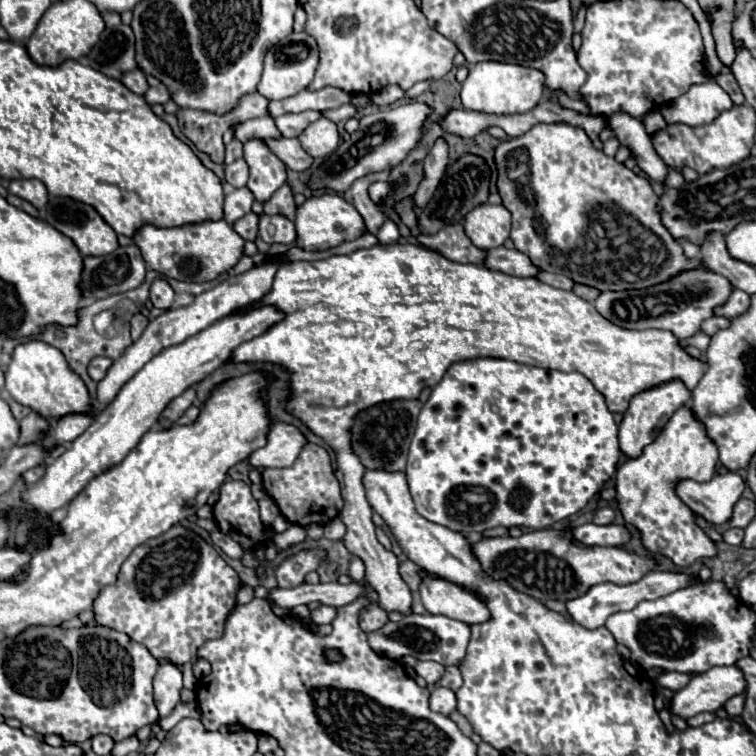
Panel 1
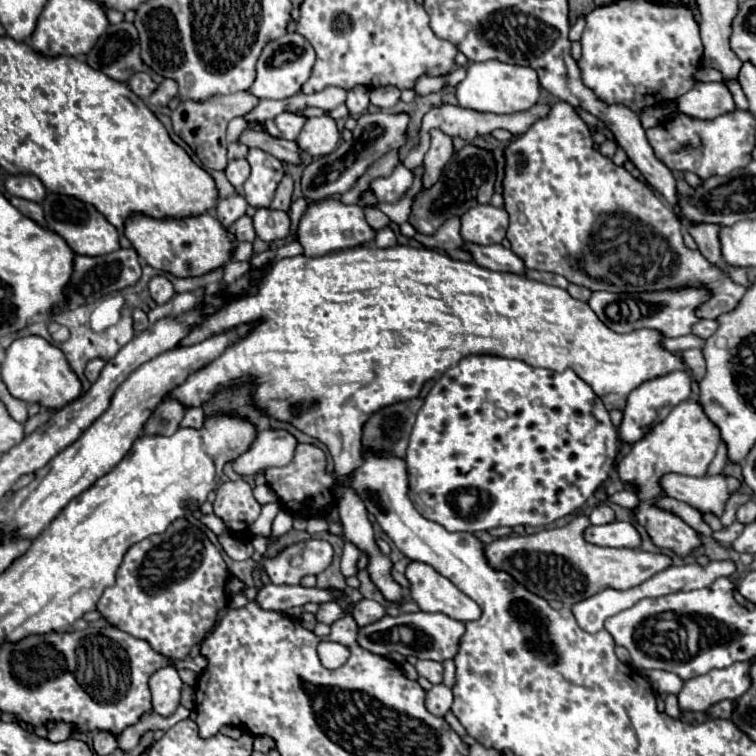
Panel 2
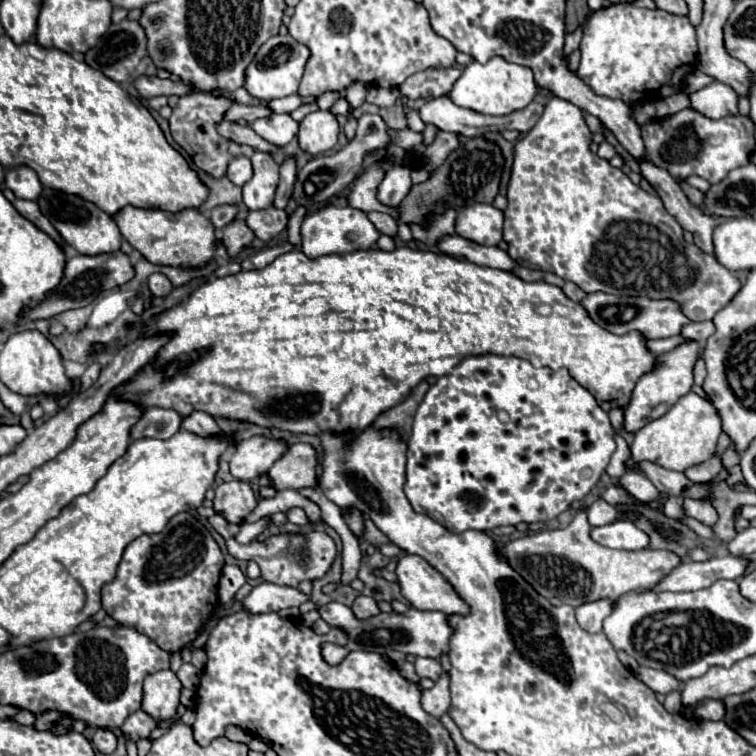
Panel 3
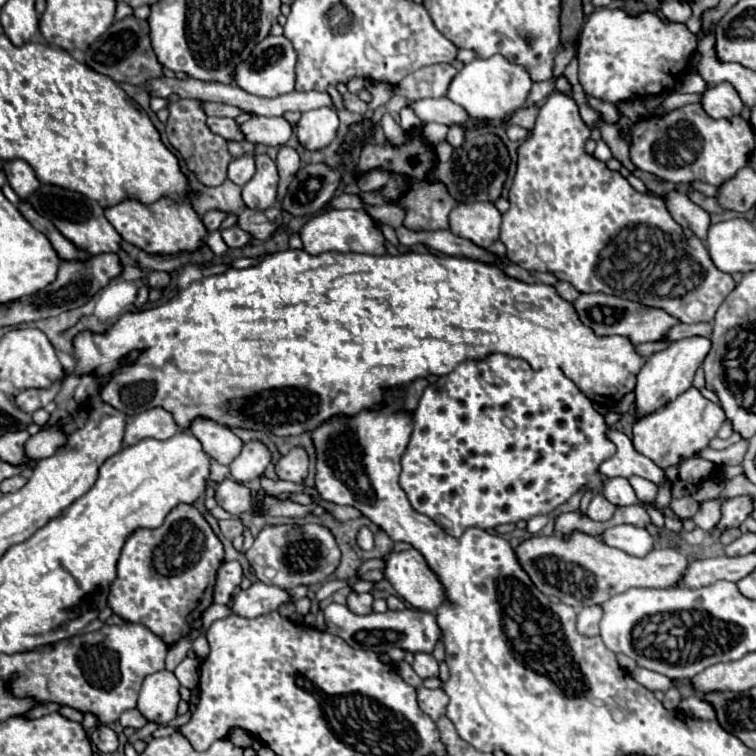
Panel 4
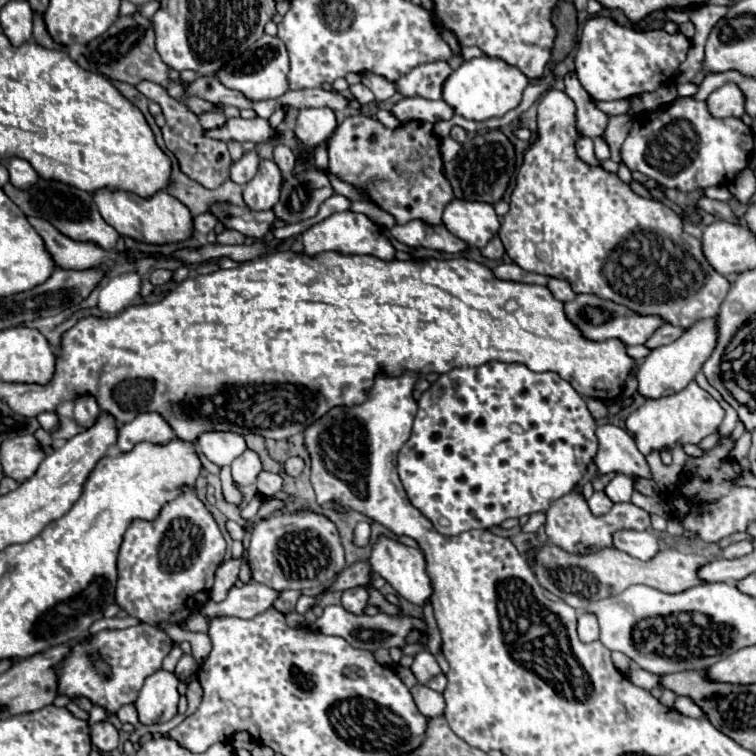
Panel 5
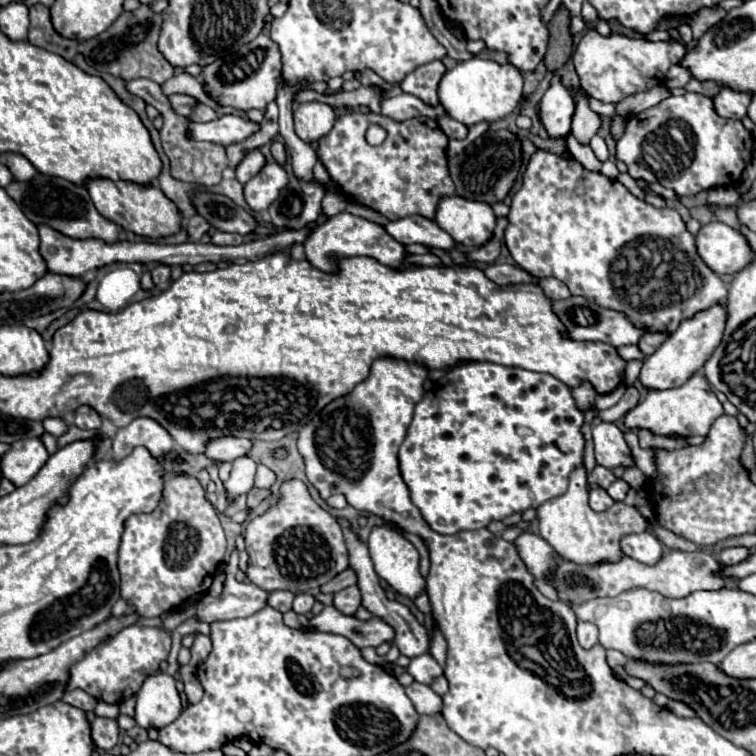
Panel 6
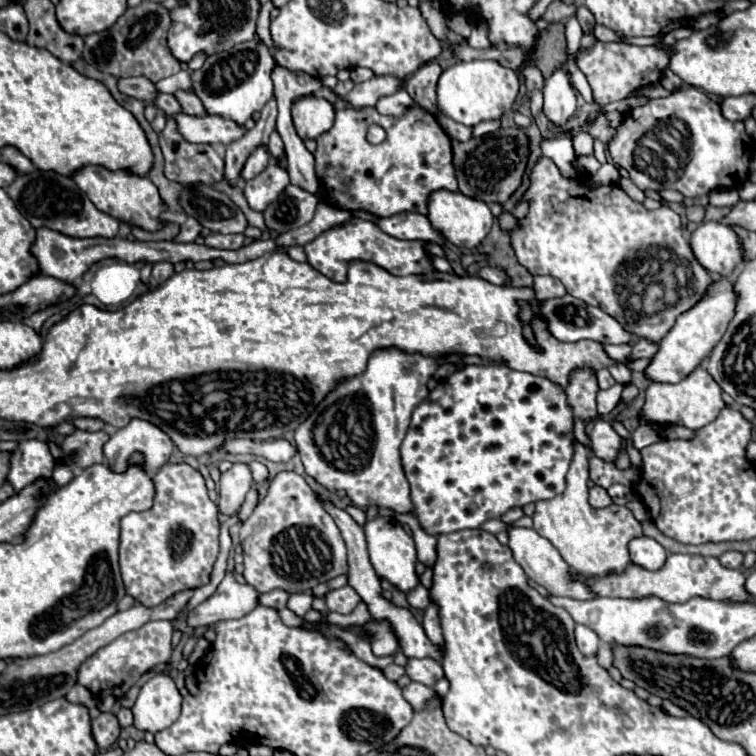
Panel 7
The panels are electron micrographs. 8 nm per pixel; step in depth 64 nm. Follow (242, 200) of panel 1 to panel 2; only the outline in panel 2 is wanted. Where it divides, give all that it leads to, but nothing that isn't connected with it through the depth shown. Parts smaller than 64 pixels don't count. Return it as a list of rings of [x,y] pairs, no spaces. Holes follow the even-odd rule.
[[[238,194],[238,196],[230,196],[230,200],[222,200],[222,204],[216,204],[214,214],[216,214],[218,222],[224,228],[228,228],[234,220],[238,220],[246,212],[246,208],[248,208],[248,204],[246,204],[244,196]]]

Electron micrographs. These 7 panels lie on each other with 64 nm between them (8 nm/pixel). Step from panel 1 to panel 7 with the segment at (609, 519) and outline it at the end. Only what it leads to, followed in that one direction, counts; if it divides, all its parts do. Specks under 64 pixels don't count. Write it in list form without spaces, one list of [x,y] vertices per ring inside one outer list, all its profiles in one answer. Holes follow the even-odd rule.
[[[592,486],[590,488],[590,504],[594,508],[606,508],[606,506],[612,504],[612,500],[610,500],[608,492],[602,486]]]

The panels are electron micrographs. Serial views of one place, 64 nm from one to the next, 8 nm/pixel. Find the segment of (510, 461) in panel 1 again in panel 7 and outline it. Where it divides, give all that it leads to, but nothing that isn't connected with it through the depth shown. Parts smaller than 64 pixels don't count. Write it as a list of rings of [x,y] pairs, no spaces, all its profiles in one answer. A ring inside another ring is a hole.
[[[500,364],[466,366],[464,370],[454,372],[452,376],[442,380],[428,394],[428,398],[414,410],[412,424],[410,424],[410,430],[402,442],[400,452],[402,452],[404,472],[406,472],[406,478],[412,488],[414,514],[416,514],[422,530],[432,536],[450,534],[450,532],[458,532],[458,530],[466,530],[466,528],[478,528],[482,522],[486,522],[490,518],[500,518],[506,510],[510,510],[514,506],[524,506],[528,502],[546,500],[546,498],[554,498],[556,494],[562,494],[564,486],[566,486],[564,484],[566,468],[570,466],[570,460],[574,454],[574,416],[570,412],[570,406],[566,404],[566,394],[562,392],[562,386],[558,386],[546,378],[532,376],[528,372],[514,372],[512,368],[500,366]]]

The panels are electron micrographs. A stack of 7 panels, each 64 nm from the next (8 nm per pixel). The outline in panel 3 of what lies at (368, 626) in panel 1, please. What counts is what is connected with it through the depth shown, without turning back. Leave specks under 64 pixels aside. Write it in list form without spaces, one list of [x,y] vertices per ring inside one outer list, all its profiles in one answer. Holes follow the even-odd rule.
[[[360,594],[360,596],[356,596],[356,600],[354,600],[354,604],[352,604],[352,612],[354,612],[360,620],[364,620],[364,618],[376,616],[380,610],[378,610],[378,604],[376,604],[374,598]]]

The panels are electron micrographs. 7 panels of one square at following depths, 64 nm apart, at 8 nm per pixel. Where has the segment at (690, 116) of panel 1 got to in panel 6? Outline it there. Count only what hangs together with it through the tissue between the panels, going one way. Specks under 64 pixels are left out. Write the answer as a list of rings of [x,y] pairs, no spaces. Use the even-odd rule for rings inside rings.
[[[722,88],[720,94],[714,98],[714,106],[718,116],[722,118],[742,120],[746,116],[750,100],[752,96],[746,92],[730,92],[730,88]]]

